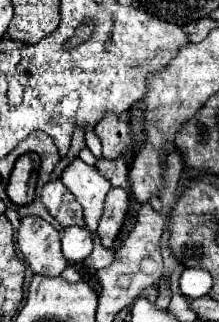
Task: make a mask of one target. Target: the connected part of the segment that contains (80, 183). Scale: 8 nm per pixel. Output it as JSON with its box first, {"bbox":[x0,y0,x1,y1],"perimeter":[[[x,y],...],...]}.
{"bbox":[62,159,110,231],"perimeter":[[[74,159],[62,173],[62,183],[68,191],[78,199],[84,207],[84,223],[88,231],[96,231],[106,193],[110,191],[110,181],[100,175],[100,171],[92,165],[86,165],[82,159]]]}

